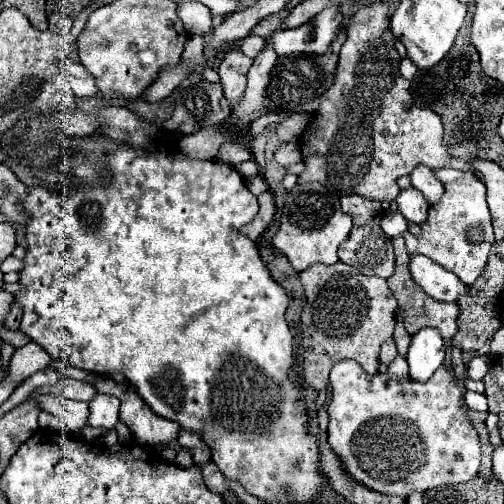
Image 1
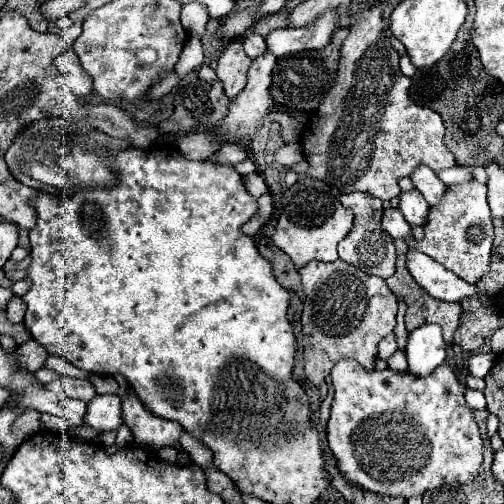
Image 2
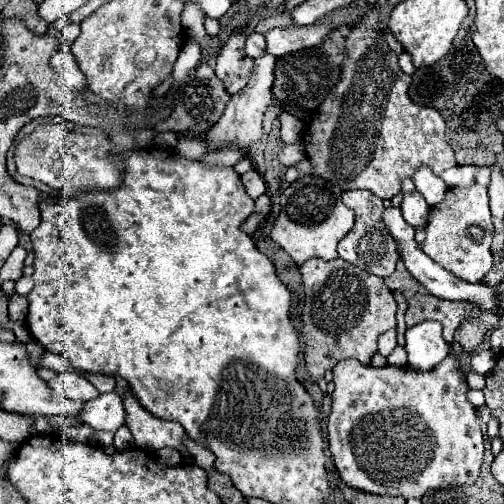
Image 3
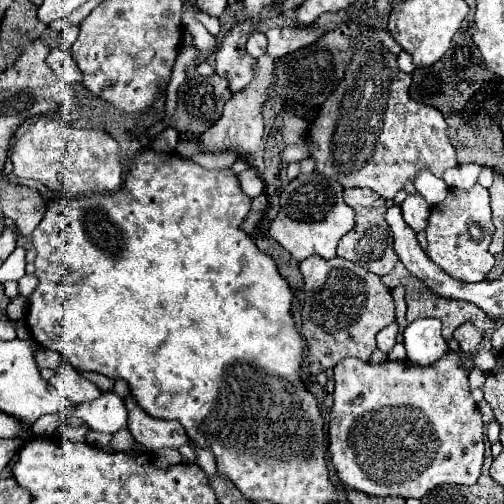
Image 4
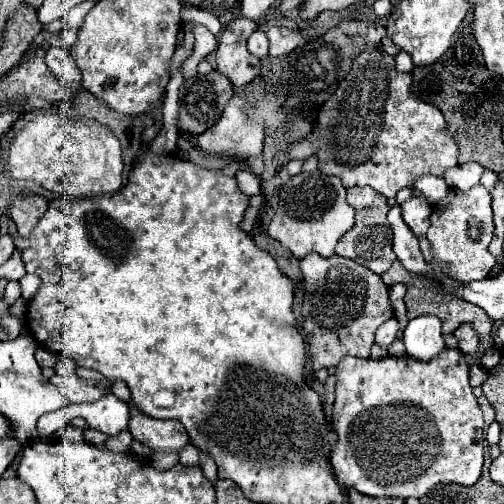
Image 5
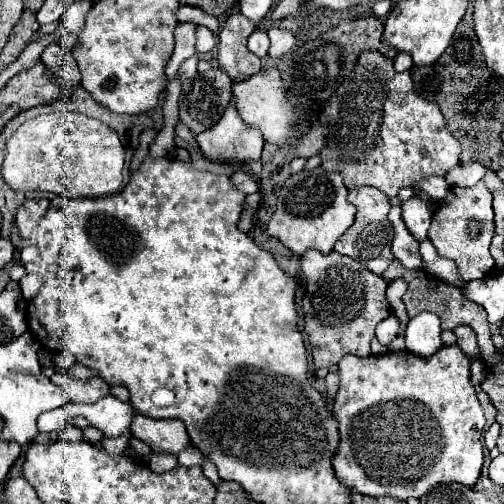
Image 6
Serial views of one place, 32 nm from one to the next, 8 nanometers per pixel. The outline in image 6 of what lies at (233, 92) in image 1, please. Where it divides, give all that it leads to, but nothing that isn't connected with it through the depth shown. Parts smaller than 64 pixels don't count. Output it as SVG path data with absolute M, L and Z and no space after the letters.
M238 10L232 12L220 28L218 34L218 62L232 80L250 76L262 68L260 58L256 58L246 48L246 38L252 32L252 22L244 18Z

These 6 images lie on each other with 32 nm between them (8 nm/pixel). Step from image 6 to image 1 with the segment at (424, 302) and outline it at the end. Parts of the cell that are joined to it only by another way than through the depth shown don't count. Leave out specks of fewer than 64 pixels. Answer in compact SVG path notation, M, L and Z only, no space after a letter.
M394 238L392 240L394 244L394 252L396 252L396 270L394 274L388 278L388 286L392 290L392 294L396 296L398 300L398 306L404 310L404 326L408 330L408 334L412 332L418 332L420 328L426 328L426 326L436 326L440 328L440 334L444 338L444 342L450 342L452 336L454 336L454 330L456 330L456 320L458 320L458 314L460 314L460 308L456 302L448 304L448 302L438 302L434 298L430 298L422 286L418 286L408 270L408 252L406 252L406 246L404 246L404 240L402 238Z

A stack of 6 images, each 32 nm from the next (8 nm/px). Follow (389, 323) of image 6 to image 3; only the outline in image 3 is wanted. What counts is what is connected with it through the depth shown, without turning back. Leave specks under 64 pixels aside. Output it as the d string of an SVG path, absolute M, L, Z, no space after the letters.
M390 328L388 332L384 332L384 334L378 338L378 352L380 352L382 356L388 356L394 348L396 348L396 328Z

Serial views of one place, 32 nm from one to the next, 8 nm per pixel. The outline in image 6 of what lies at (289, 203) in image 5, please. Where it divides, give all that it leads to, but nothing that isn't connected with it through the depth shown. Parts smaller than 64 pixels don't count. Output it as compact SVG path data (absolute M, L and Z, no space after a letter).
M318 166L314 170L296 172L278 190L276 212L272 214L272 218L268 222L268 234L278 238L286 248L290 248L298 256L302 256L308 248L316 248L318 252L328 254L328 252L334 250L334 244L336 244L338 236L342 236L354 224L356 208L346 200L346 196L348 196L348 190L342 182L342 174L338 174L338 172L324 172L322 166Z

